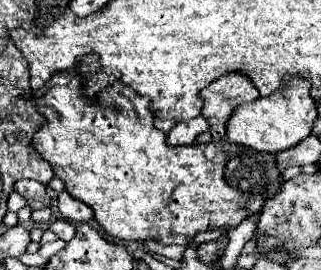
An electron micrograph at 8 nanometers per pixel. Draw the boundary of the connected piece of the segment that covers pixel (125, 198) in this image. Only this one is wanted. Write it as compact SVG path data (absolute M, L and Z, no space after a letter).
M61 71L41 91L33 93L33 101L47 119L45 127L33 137L33 147L47 159L71 197L89 205L93 219L105 233L119 241L155 239L163 245L187 245L201 231L237 227L241 221L257 215L265 199L271 199L281 189L283 177L277 163L273 163L275 155L265 155L229 141L227 149L219 149L219 143L213 143L213 149L199 149L197 145L169 147L165 133L153 127L149 99L137 95L123 83L111 85L97 95L97 103L89 103L77 71Z

